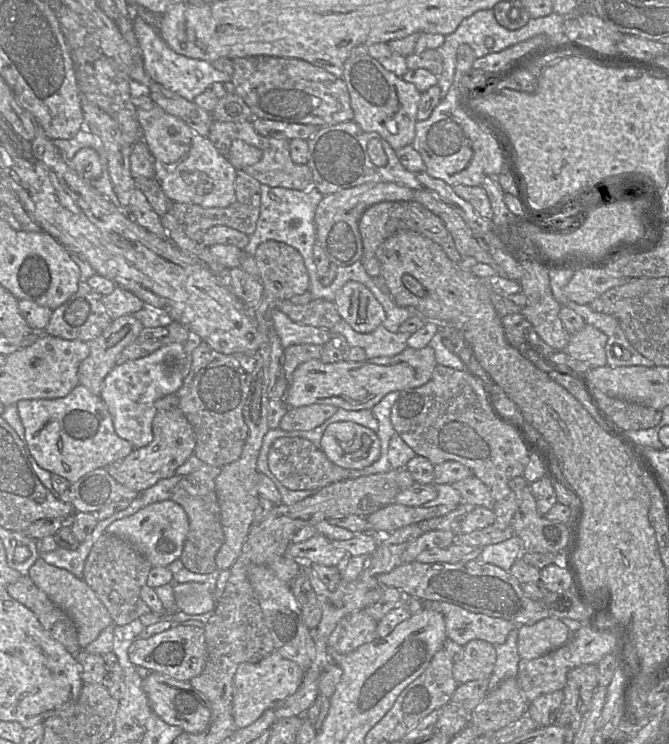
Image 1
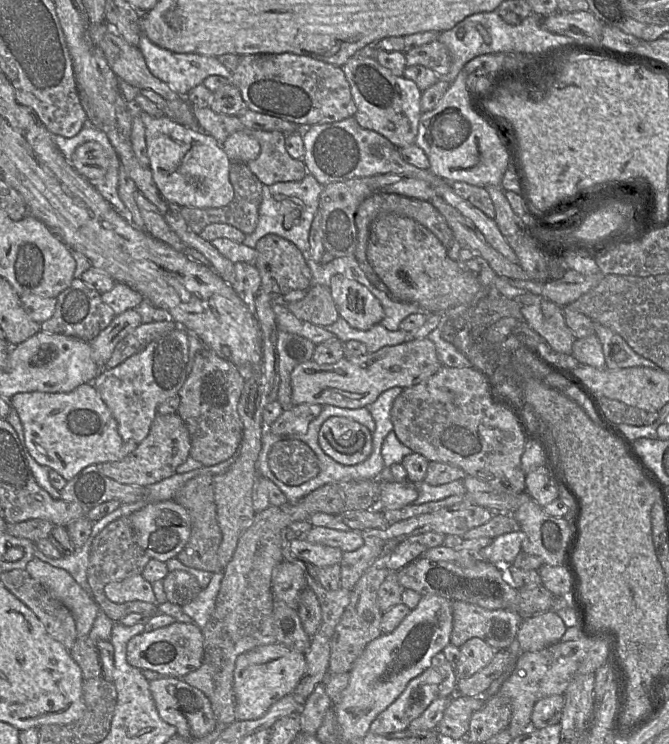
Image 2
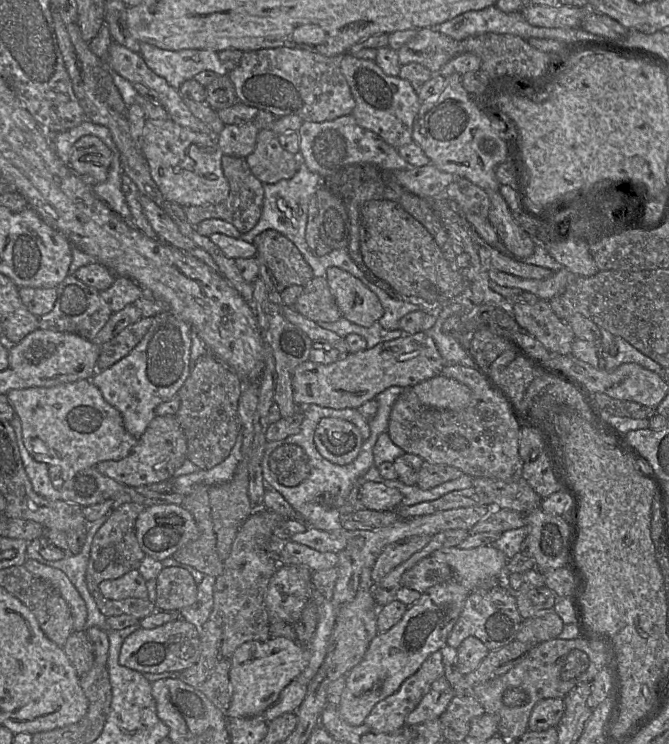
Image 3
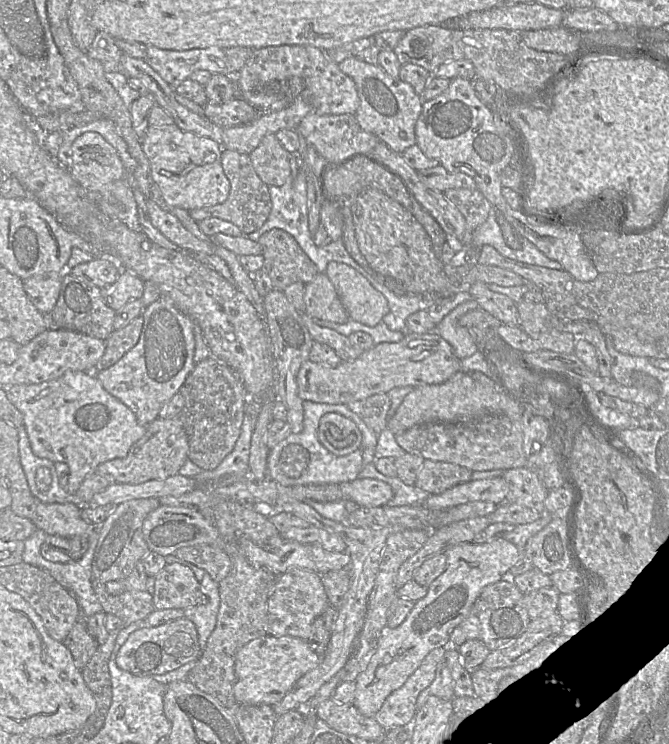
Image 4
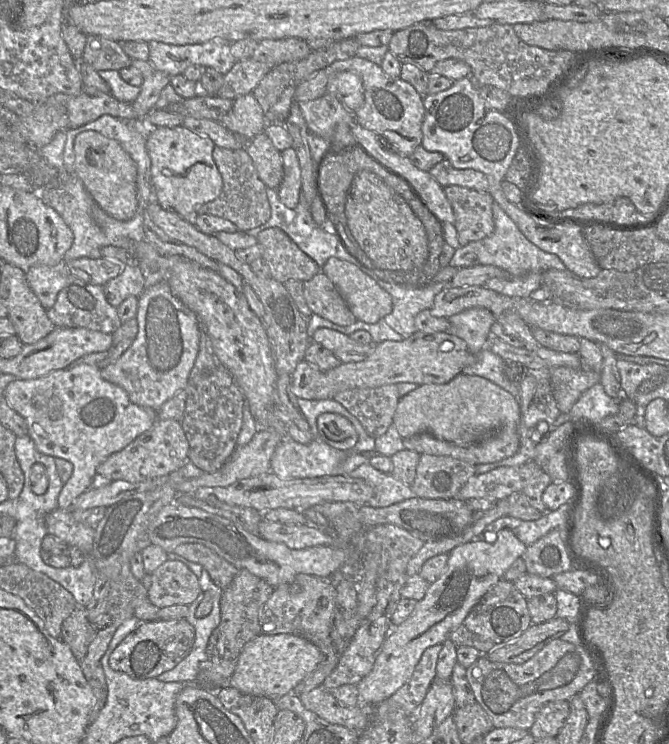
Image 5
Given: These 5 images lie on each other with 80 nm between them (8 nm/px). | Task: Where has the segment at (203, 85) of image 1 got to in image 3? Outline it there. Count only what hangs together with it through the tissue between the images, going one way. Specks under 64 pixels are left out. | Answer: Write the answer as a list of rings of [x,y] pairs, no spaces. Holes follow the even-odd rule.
[[[141,42],[139,53],[150,70],[177,90],[185,81],[194,79],[202,71],[212,71],[219,76],[229,74],[220,61],[218,52],[213,50],[169,51]]]

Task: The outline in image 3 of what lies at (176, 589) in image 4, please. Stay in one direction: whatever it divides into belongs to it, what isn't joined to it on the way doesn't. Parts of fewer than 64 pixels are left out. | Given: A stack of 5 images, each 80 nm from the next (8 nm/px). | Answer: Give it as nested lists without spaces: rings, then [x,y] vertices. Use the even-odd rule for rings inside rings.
[[[181,567],[163,568],[157,579],[155,606],[160,611],[179,611],[197,602],[198,587],[192,574]]]

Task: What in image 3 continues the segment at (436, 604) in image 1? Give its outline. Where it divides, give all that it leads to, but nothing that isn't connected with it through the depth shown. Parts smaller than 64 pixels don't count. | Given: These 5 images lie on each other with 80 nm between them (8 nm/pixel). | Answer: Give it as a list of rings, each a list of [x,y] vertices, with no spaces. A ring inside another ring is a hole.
[[[506,584],[491,589],[475,589],[466,599],[462,612],[448,636],[447,645],[457,649],[466,638],[474,636],[482,641],[489,651],[495,651],[516,640],[523,621],[516,595]]]

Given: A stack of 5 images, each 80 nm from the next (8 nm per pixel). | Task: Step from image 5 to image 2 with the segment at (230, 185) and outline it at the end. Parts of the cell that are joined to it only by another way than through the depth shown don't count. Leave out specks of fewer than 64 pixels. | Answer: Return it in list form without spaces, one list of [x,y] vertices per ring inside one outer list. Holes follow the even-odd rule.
[[[241,162],[231,163],[229,179],[234,189],[234,197],[228,205],[219,208],[181,207],[182,217],[195,234],[200,235],[203,229],[212,223],[231,225],[246,235],[251,234],[256,229],[259,220],[259,208],[262,202],[263,184],[250,171],[248,165]]]

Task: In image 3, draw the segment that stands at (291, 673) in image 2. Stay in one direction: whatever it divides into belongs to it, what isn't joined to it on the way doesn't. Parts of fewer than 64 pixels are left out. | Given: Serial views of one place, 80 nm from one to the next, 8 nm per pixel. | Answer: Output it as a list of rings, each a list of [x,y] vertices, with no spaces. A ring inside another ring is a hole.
[[[276,637],[242,644],[232,656],[230,669],[232,703],[226,717],[233,719],[263,714],[279,699],[283,690],[301,675],[307,664],[307,648],[296,640]]]

